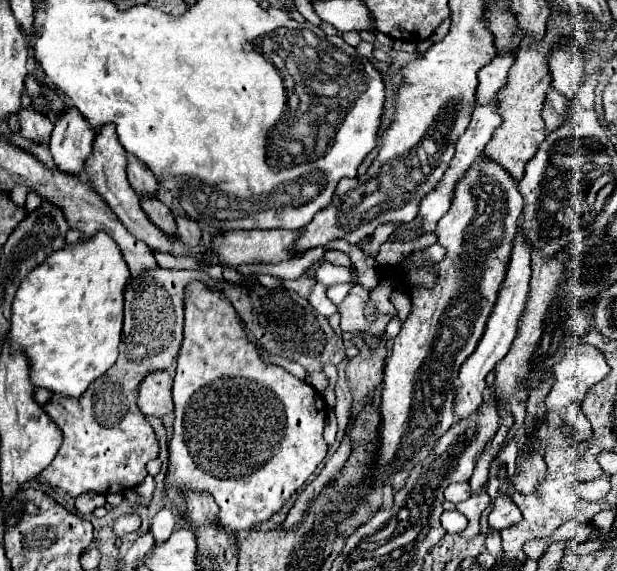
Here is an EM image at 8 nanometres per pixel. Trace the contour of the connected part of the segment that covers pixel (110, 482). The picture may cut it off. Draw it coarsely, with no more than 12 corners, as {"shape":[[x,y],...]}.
{"shape":[[198,270],[124,294],[116,364],[44,404],[64,434],[40,474],[70,496],[142,484],[158,438],[140,382],[176,366]]}

